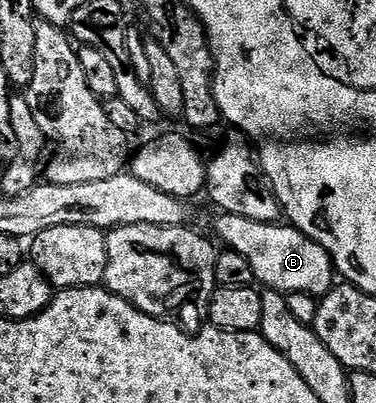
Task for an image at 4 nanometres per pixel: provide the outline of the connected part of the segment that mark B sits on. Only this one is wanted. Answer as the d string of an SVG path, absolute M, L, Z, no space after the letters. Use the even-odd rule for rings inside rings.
M220 213L217 216L216 233L229 249L238 251L254 267L254 275L261 286L277 289L279 293L309 293L317 299L329 293L338 274L332 264L332 256L321 245L314 243L302 231L288 223L267 225L242 215Z

